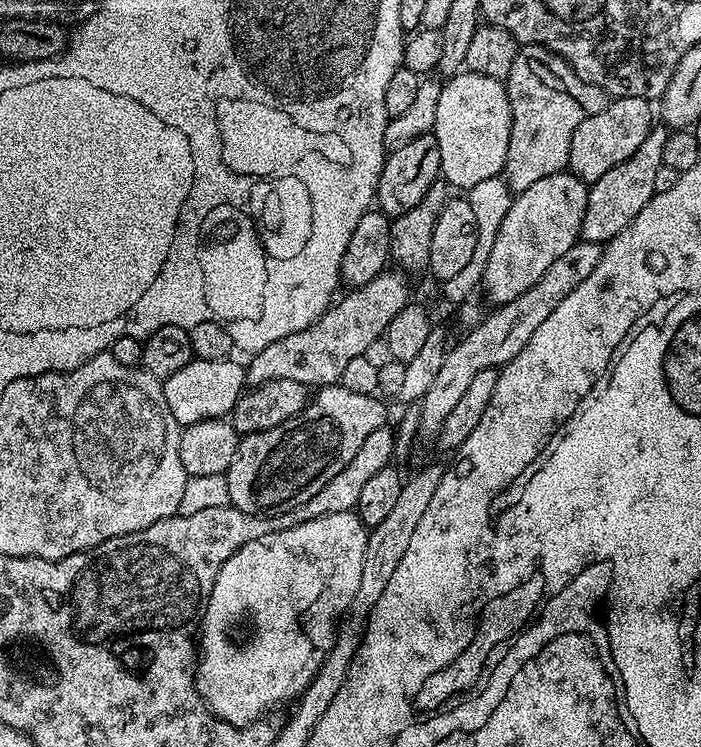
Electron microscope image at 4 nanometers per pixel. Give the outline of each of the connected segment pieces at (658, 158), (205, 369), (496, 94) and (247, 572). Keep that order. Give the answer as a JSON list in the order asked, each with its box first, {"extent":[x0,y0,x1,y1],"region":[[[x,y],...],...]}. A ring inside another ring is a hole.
[{"extent":[580,127,668,246],"region":[[[653,127],[646,142],[642,142],[642,146],[638,146],[638,150],[634,150],[634,154],[626,158],[626,162],[614,166],[614,170],[606,170],[602,178],[591,181],[586,214],[582,218],[580,231],[583,239],[601,246],[607,245],[608,241],[614,239],[619,232],[626,230],[630,222],[634,222],[638,210],[642,210],[642,206],[646,206],[646,202],[650,202],[650,198],[656,195],[654,177],[658,175],[658,170],[664,167],[662,146],[666,146],[668,134],[667,127]]]},{"extent":[163,358,246,426],"region":[[[193,358],[189,364],[182,366],[178,374],[170,374],[167,380],[163,381],[164,393],[166,394],[166,406],[170,406],[170,414],[181,426],[187,426],[194,422],[203,420],[219,420],[227,417],[232,407],[238,402],[238,398],[246,388],[246,368],[243,363],[239,364],[236,358],[227,360],[198,360]]]},{"extent":[434,70,512,190],"region":[[[467,70],[445,79],[438,98],[434,134],[440,151],[440,176],[453,189],[467,190],[486,178],[500,176],[510,146],[512,111],[504,80],[486,78]],[[456,187],[456,188],[455,188]]]},{"extent":[196,510,369,728],"region":[[[345,510],[322,514],[318,518],[310,518],[301,524],[290,526],[286,530],[278,530],[266,534],[262,538],[254,538],[246,542],[236,553],[229,558],[218,570],[214,590],[208,599],[204,611],[204,618],[200,622],[198,633],[198,663],[196,665],[196,688],[208,707],[219,720],[225,720],[235,728],[244,728],[248,724],[255,724],[257,720],[267,717],[271,708],[279,704],[295,701],[310,686],[314,674],[322,666],[326,654],[330,654],[330,646],[336,641],[336,625],[340,623],[341,616],[348,611],[354,602],[354,594],[358,594],[358,585],[362,582],[362,558],[366,558],[366,542],[369,529],[356,515],[355,511]]]}]

